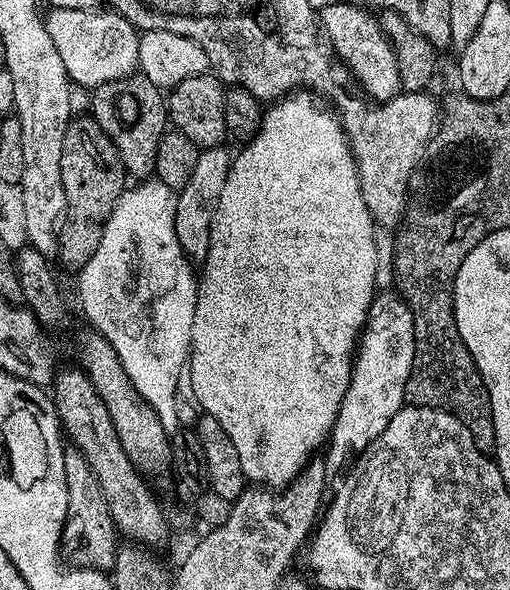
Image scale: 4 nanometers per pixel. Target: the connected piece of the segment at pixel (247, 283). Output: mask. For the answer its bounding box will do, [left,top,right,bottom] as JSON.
[188,93,376,489]

